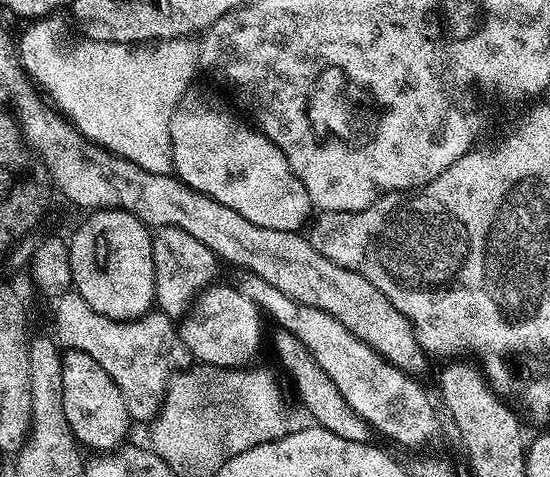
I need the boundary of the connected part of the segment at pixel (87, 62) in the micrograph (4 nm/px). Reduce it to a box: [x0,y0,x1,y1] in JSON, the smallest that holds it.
[19,18,201,164]

